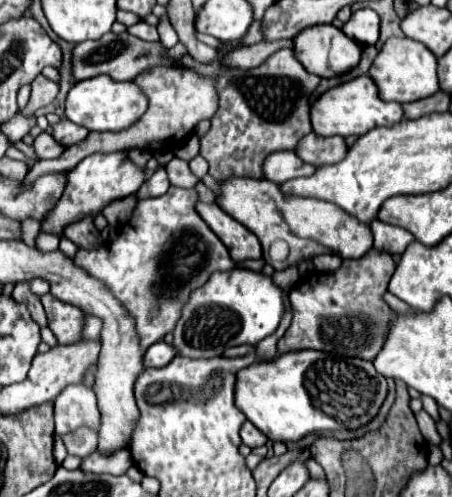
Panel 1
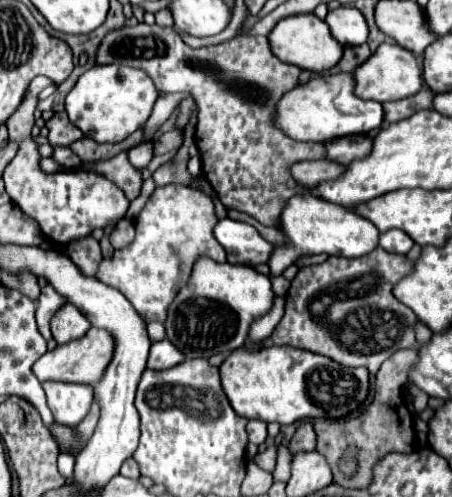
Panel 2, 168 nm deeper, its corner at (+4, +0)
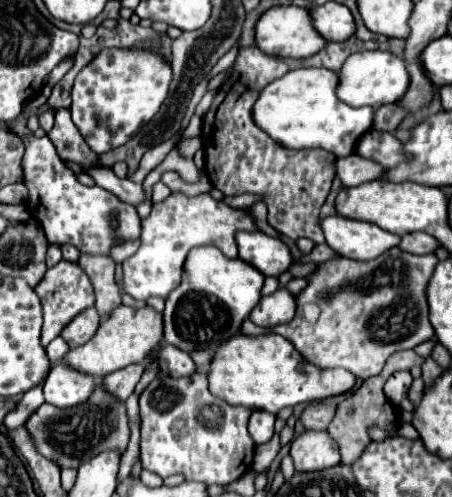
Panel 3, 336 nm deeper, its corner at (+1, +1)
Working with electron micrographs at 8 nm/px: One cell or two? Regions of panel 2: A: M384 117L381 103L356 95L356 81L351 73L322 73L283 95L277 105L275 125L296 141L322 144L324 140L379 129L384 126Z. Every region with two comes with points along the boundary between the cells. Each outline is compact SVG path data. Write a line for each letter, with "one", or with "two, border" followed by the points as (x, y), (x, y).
A: one

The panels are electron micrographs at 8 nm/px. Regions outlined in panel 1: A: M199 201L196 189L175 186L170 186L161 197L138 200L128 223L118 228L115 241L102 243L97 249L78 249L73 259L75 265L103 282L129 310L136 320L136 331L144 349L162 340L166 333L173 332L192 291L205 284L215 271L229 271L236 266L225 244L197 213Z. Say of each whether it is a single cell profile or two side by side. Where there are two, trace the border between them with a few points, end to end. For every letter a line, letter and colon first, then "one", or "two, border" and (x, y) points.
A: one

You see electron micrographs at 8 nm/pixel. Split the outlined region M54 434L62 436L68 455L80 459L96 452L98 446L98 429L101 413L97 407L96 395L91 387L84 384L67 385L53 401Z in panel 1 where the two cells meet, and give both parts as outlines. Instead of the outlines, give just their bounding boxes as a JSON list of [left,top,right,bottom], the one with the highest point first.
[[53,384,101,436],[62,426,98,459]]

